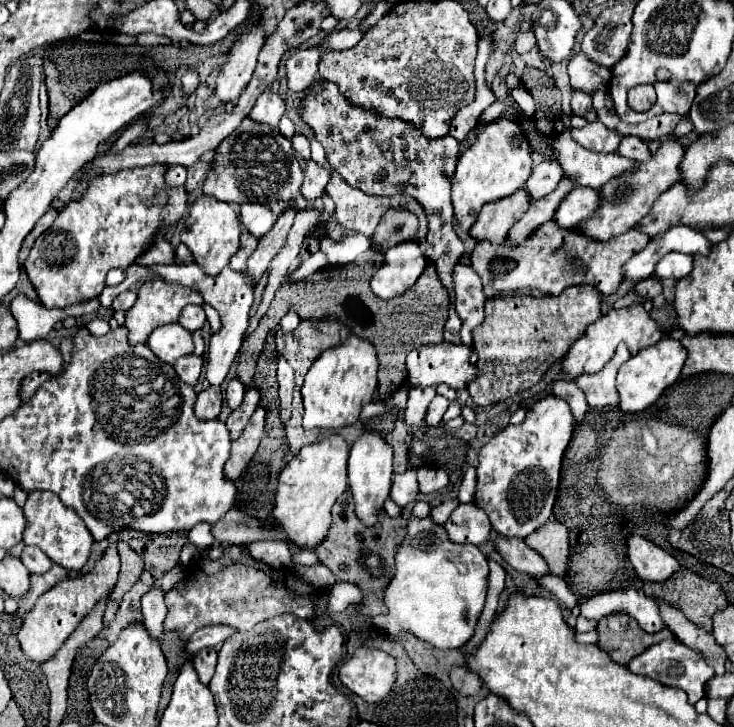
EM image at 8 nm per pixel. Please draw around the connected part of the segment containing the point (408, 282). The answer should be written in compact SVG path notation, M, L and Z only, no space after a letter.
M404 241L384 253L380 269L372 277L372 291L382 299L394 299L410 289L426 269L426 255L416 241Z

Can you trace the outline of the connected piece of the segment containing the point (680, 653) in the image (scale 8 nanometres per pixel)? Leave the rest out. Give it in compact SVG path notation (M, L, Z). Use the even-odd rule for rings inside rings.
M660 641L652 647L648 647L644 653L636 655L632 659L632 663L628 663L628 669L636 675L646 675L646 677L652 677L668 687L680 687L688 693L688 703L696 703L704 697L704 687L708 683L708 679L714 675L712 667L708 667L708 663L702 659L700 653L692 651L690 647L686 647L684 643L680 641Z

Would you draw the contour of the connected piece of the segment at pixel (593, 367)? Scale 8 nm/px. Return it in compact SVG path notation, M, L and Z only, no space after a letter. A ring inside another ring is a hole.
M634 305L634 307L626 307L626 309L612 309L606 315L602 315L596 323L592 323L586 333L570 347L566 359L564 359L564 371L576 379L582 373L596 373L600 371L616 353L620 343L628 345L628 351L632 355L636 355L640 349L650 347L654 343L658 343L662 339L662 331L660 325L646 313L646 309L642 305Z

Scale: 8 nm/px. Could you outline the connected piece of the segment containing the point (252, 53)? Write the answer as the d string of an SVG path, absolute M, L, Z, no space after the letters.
M252 27L252 31L244 37L240 37L228 55L226 65L222 67L214 93L206 99L204 113L216 113L218 105L232 103L240 97L240 93L246 89L248 81L252 79L258 53L264 45L264 31L258 27Z

